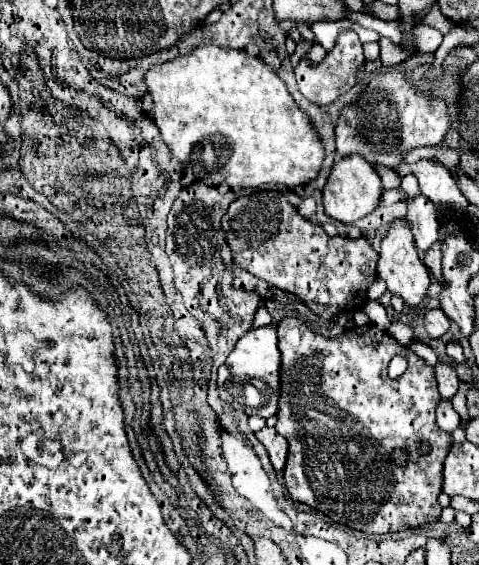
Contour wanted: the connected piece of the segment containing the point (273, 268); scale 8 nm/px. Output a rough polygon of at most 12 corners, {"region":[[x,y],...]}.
{"region":[[279,192],[235,200],[239,268],[325,320],[377,278],[363,236],[329,236]]}

